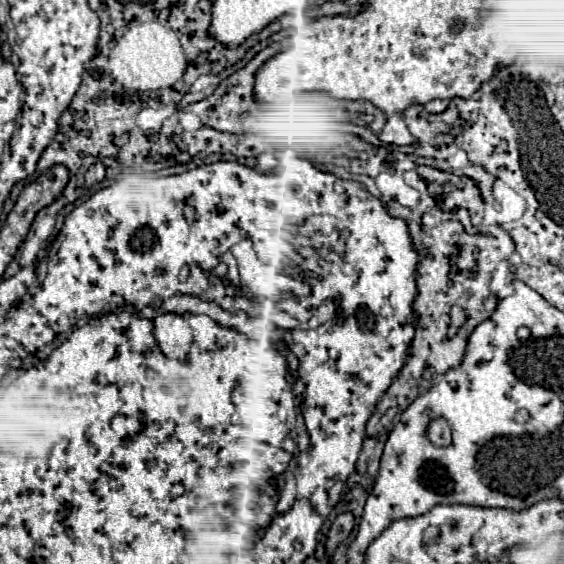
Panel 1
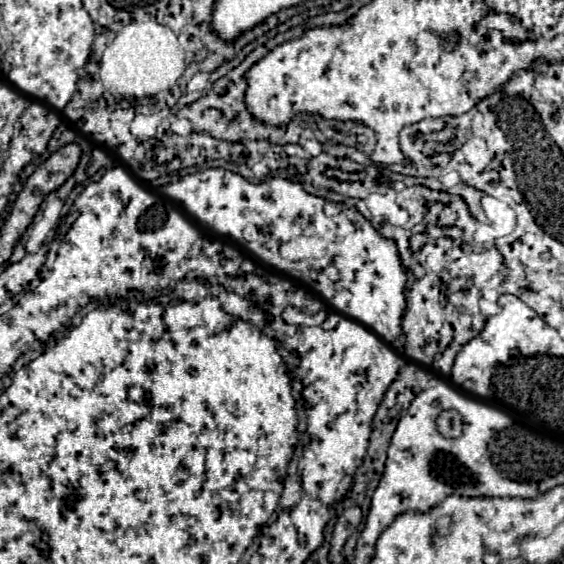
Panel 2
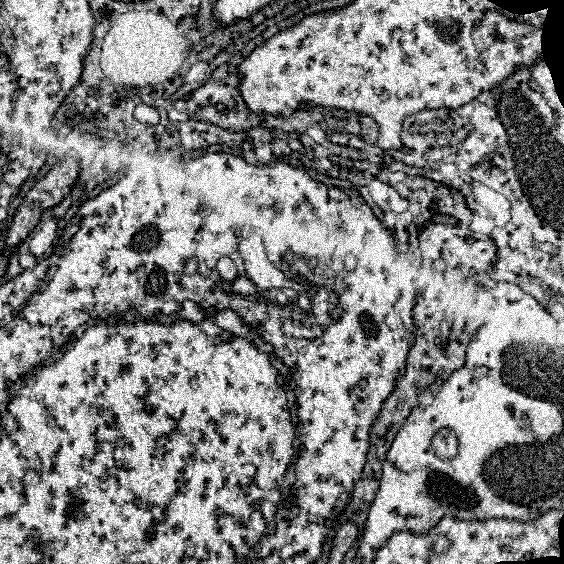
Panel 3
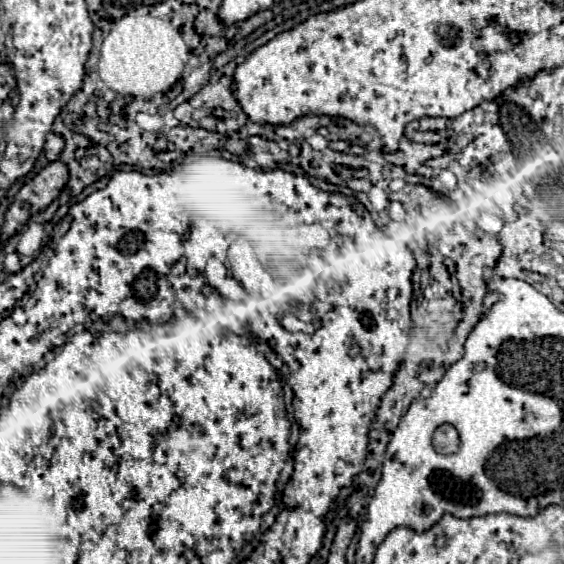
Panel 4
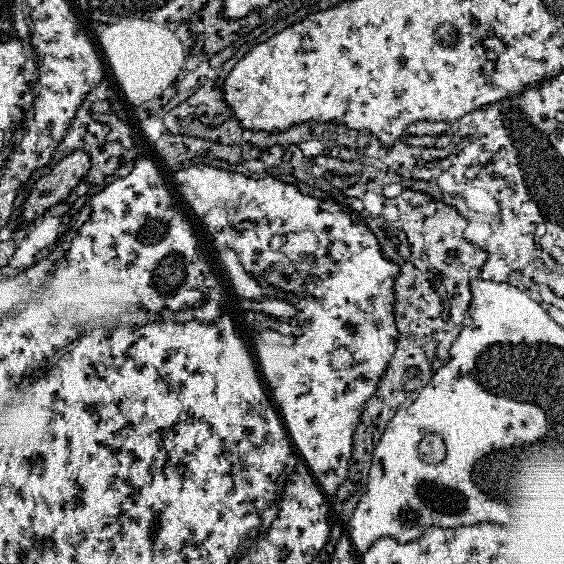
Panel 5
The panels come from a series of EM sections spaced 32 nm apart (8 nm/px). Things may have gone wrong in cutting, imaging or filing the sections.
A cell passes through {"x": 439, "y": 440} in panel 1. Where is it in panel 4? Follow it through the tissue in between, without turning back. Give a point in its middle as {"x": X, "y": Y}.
{"x": 446, "y": 441}

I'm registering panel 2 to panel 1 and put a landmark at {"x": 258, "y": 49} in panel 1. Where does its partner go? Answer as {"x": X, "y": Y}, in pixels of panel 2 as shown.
{"x": 255, "y": 49}

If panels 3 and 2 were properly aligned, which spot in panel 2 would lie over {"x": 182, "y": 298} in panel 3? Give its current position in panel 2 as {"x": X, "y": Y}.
{"x": 185, "y": 282}

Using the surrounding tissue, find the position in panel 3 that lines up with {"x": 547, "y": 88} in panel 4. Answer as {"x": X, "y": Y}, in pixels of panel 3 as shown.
{"x": 547, "y": 83}

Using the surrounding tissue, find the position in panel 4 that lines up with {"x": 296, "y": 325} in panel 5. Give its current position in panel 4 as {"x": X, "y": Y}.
{"x": 316, "y": 313}

